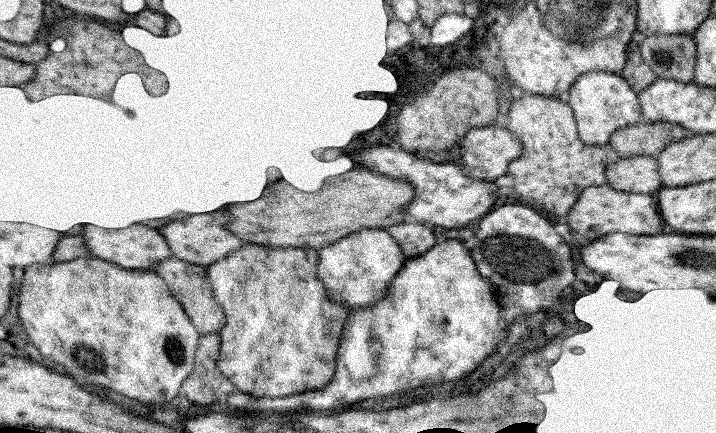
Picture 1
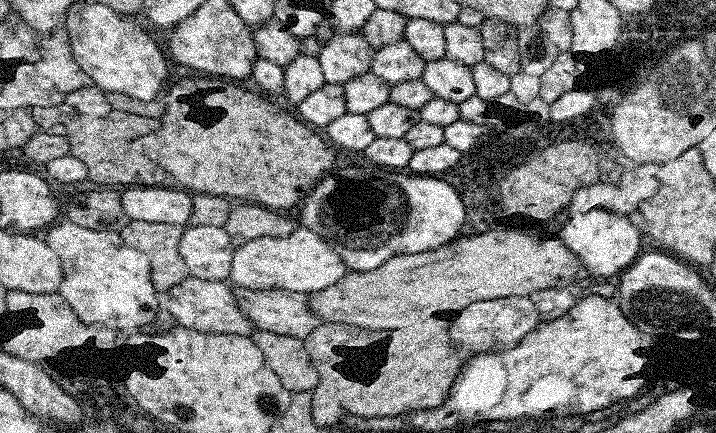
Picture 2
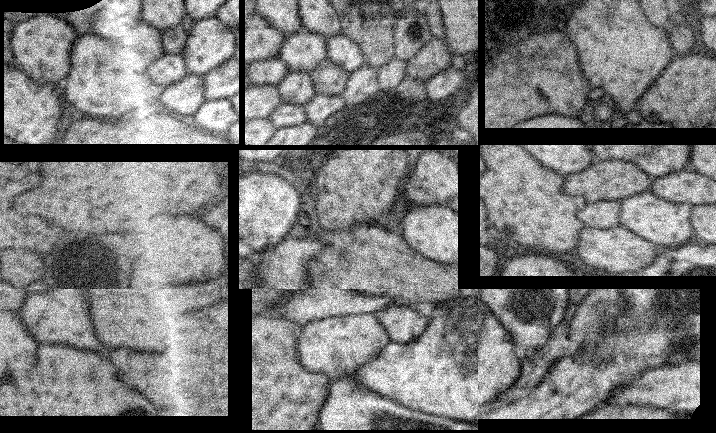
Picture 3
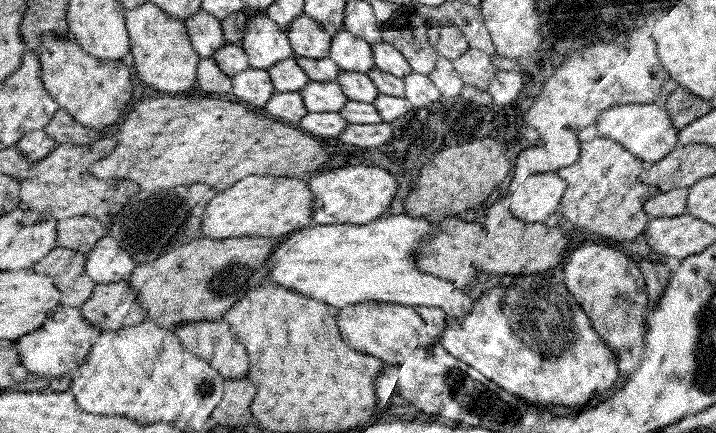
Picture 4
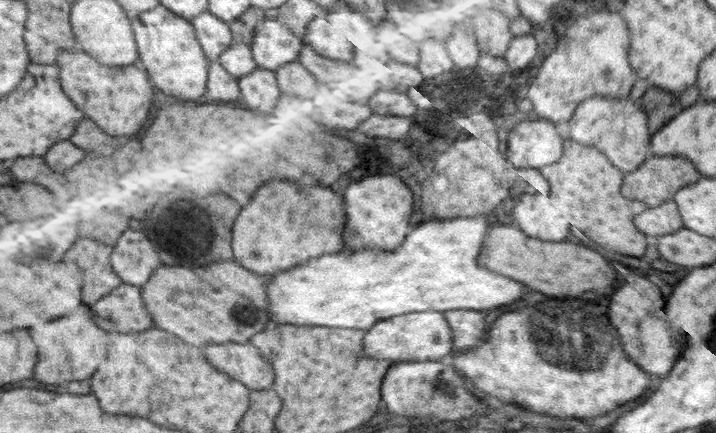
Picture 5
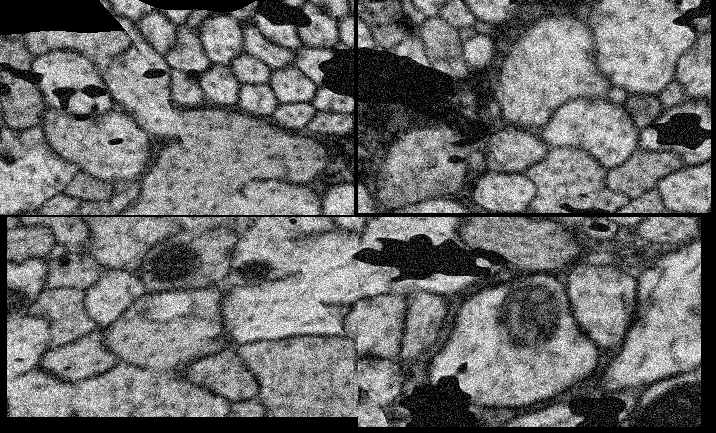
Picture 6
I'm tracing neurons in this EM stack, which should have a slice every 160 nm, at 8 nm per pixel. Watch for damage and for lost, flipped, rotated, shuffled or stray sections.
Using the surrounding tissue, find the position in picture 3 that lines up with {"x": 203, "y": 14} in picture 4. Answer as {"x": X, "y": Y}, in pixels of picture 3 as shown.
{"x": 141, "y": 22}

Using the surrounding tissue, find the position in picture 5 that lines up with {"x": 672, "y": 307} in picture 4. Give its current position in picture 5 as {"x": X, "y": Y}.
{"x": 685, "y": 312}

